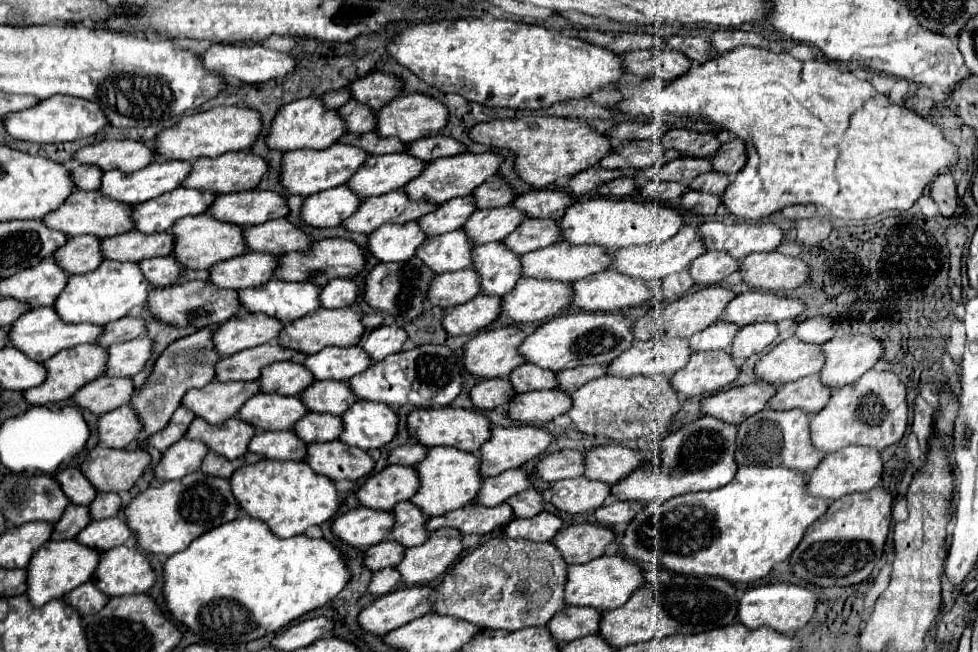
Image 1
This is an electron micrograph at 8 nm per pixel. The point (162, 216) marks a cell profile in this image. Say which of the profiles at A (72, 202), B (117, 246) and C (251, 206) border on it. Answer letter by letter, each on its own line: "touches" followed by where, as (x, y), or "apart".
A: touches (130, 218)
B: touches (150, 233)
C: touches (211, 203)

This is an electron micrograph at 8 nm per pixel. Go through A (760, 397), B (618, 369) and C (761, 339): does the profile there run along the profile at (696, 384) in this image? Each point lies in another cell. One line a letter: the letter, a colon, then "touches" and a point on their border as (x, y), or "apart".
A: touches (720, 390)
B: touches (681, 367)
C: touches (731, 358)

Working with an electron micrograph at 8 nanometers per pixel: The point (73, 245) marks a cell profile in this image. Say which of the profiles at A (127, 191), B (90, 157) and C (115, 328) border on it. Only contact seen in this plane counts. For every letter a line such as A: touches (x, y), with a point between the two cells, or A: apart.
A: apart
B: apart
C: apart

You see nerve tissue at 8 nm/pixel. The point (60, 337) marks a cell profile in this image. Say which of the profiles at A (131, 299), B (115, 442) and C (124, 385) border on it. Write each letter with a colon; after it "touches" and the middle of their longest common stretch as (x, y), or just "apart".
A: touches (73, 323)
B: apart
C: apart

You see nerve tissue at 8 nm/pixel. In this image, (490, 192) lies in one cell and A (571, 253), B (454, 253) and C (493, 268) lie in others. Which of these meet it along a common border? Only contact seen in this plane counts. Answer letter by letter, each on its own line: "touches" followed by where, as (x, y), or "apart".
A: apart
B: apart
C: apart

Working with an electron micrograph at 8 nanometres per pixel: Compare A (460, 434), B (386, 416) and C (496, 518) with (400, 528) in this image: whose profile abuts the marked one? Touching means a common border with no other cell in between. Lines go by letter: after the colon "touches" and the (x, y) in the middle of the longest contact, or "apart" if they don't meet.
A: apart
B: apart
C: touches (424, 525)

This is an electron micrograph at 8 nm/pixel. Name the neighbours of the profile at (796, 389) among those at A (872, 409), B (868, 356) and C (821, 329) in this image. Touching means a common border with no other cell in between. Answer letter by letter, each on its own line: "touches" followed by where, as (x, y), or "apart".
A: touches (823, 407)
B: touches (823, 383)
C: apart

